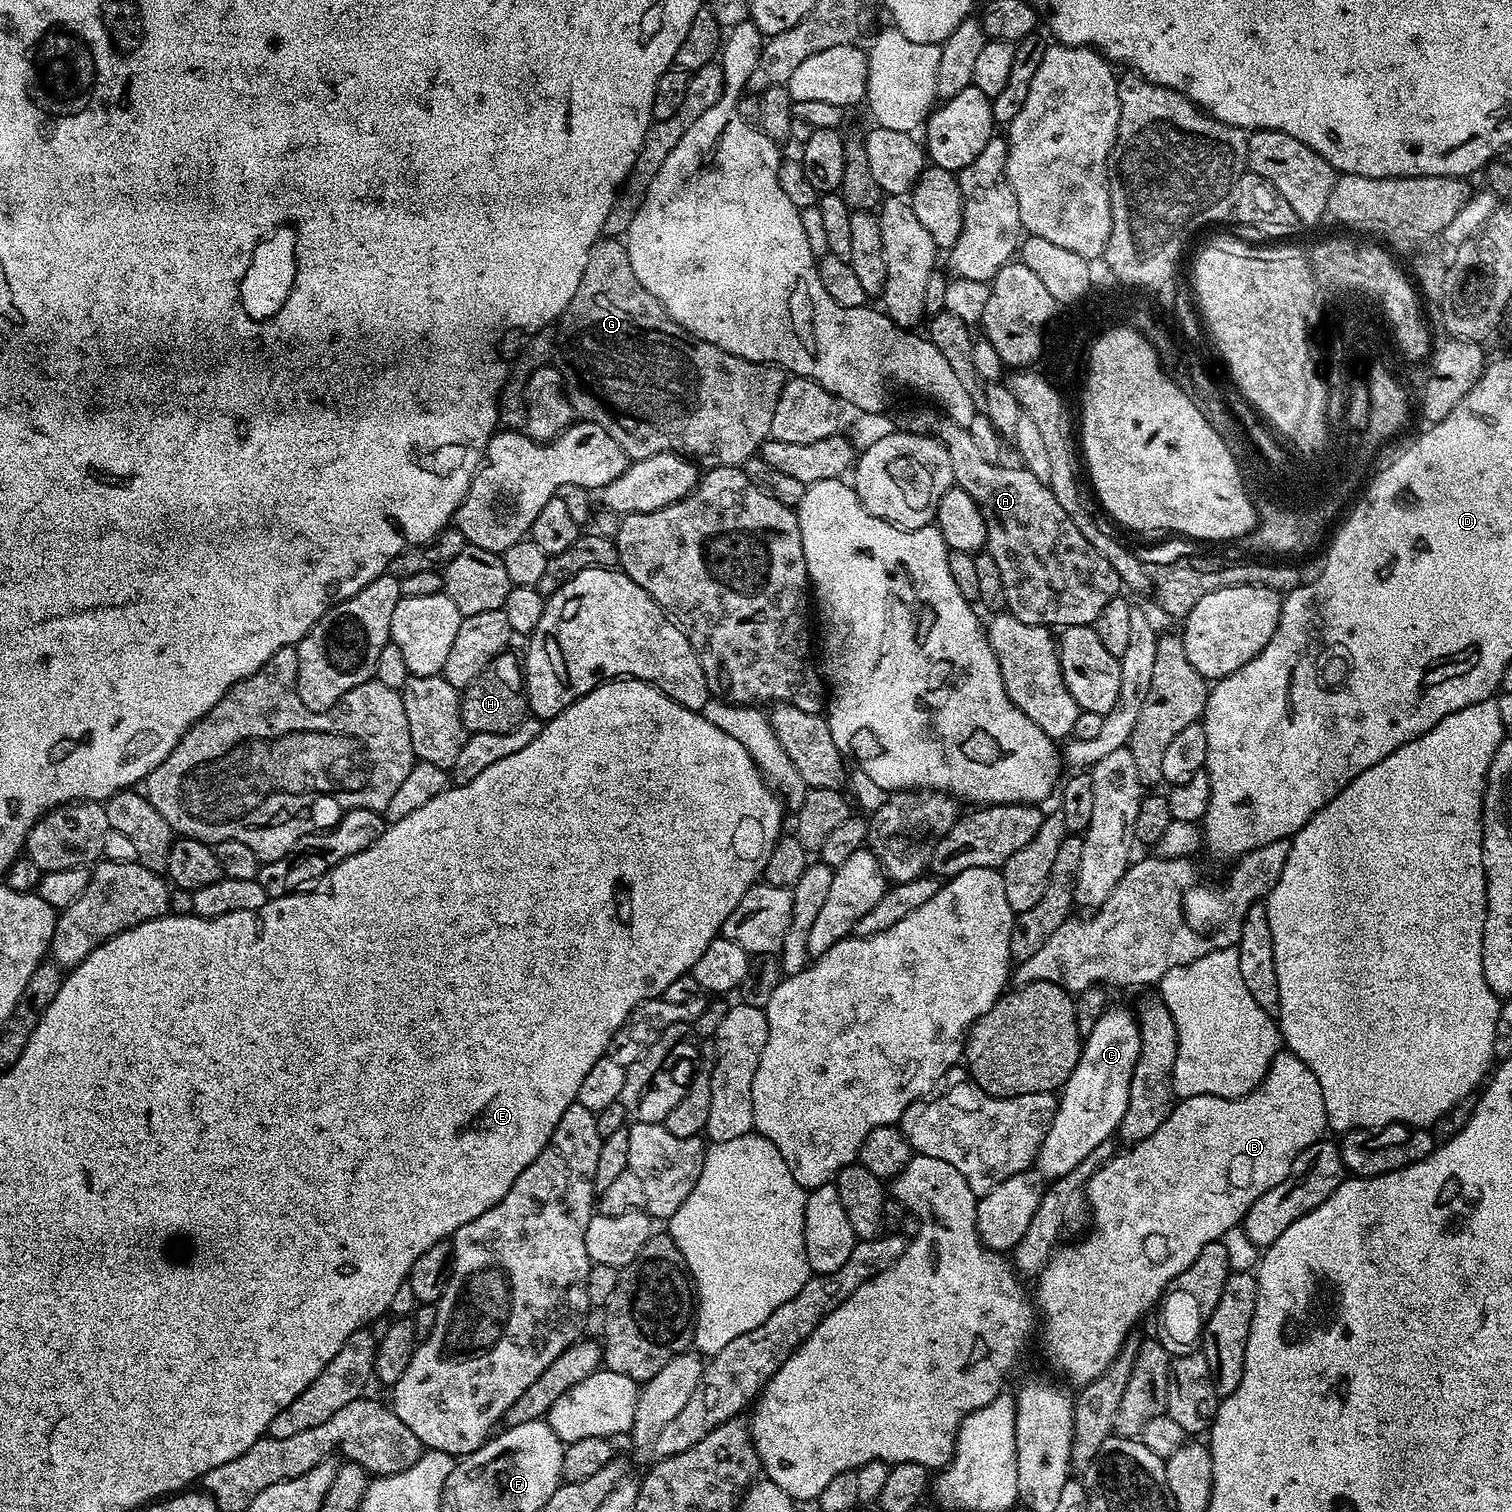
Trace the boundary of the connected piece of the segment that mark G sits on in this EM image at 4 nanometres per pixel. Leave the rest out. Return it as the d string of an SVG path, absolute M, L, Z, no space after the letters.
M593 251L592 257L586 262L582 282L578 282L578 290L574 290L574 298L570 298L570 306L558 321L554 367L560 372L560 377L564 379L566 394L572 403L573 413L577 417L606 426L609 437L615 443L617 440L624 447L625 454L632 460L641 460L653 452L667 450L683 454L685 457L687 457L686 455L697 456L700 459L701 469L704 470L743 466L748 459L755 457L761 451L759 448L771 434L771 422L782 393L781 386L776 385L776 375L778 375L776 365L755 364L746 358L738 358L738 354L730 354L710 342L702 342L702 338L698 338L682 326L678 326L678 322L674 322L674 318L670 318L670 314L662 306L662 302L658 302L658 298L654 298L654 294L650 294L650 290L640 287L638 278L634 278L634 266L630 266L627 251L600 251Z

